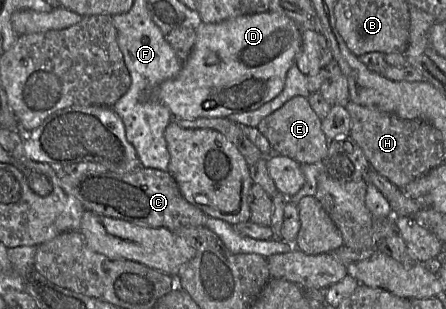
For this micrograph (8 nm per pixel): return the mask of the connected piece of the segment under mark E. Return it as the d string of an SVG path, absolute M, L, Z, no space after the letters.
M295 96L264 117L257 129L268 140L273 153L292 158L300 164L315 164L325 158L329 144L321 122L311 108L308 98Z

